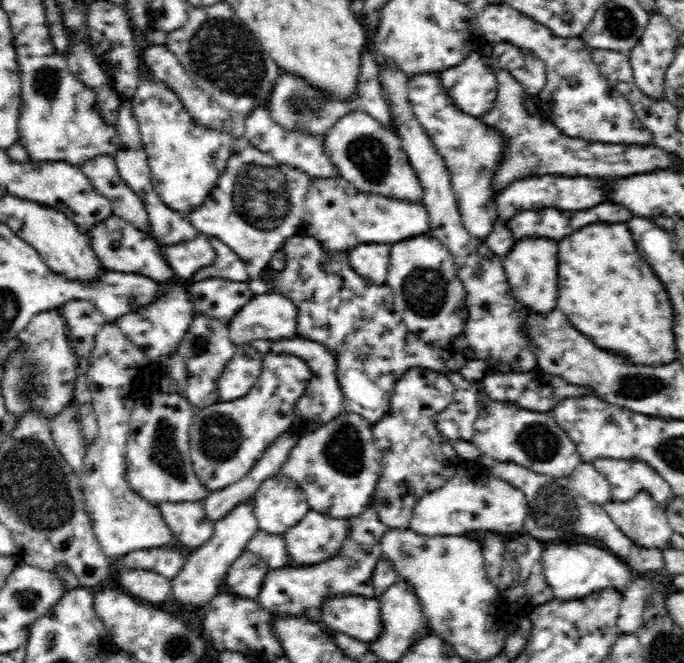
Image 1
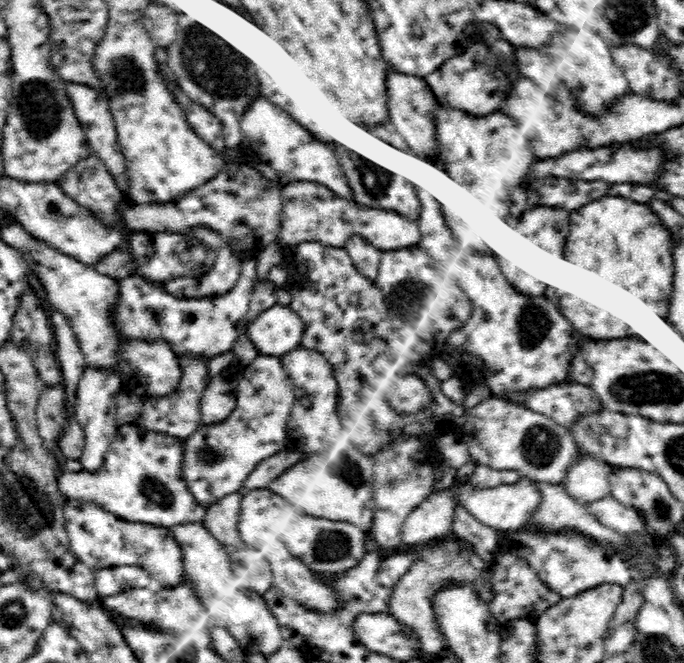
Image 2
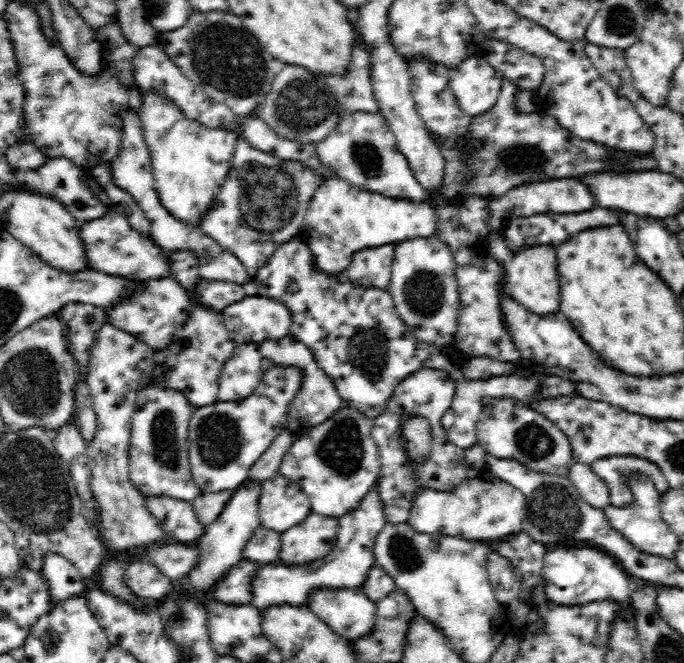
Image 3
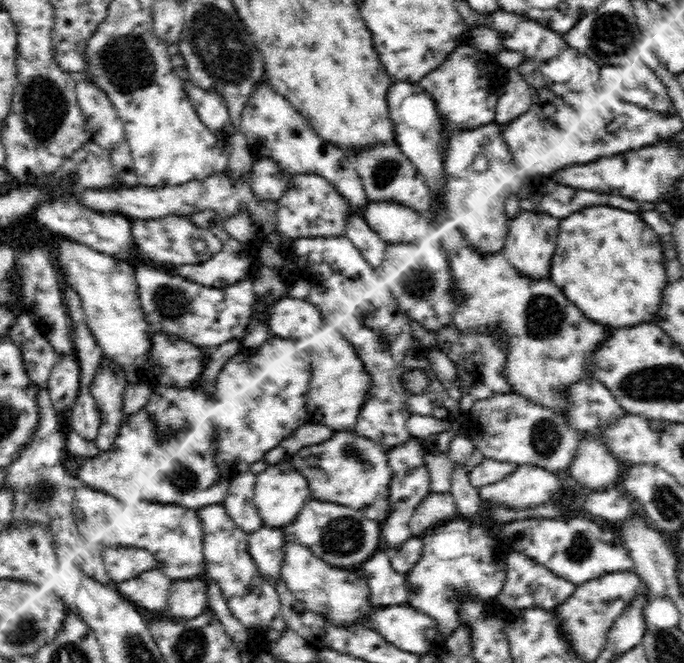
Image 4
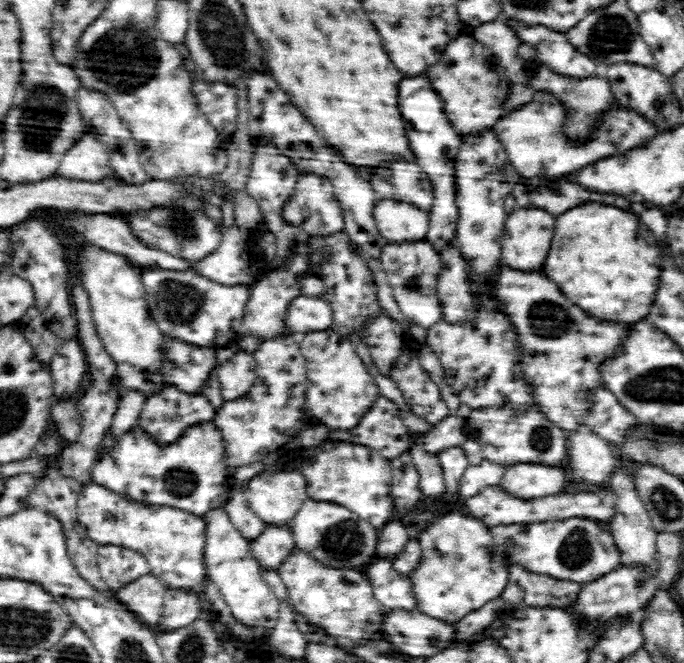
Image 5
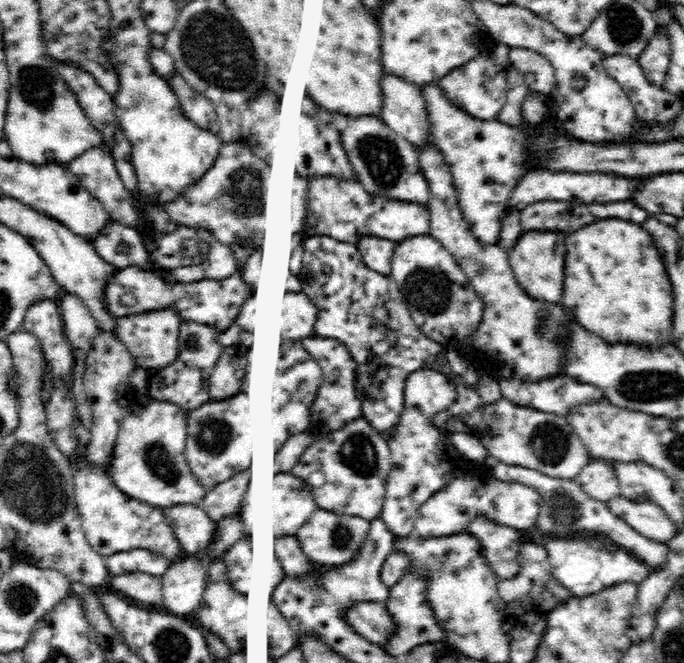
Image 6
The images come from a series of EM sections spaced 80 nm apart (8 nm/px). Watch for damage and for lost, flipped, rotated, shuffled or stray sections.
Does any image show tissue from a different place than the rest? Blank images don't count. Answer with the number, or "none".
none

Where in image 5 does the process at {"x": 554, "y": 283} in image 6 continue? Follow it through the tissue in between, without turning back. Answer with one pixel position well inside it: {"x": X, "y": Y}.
{"x": 526, "y": 244}

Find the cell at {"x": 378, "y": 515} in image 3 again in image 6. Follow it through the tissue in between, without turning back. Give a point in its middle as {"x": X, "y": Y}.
{"x": 318, "y": 602}

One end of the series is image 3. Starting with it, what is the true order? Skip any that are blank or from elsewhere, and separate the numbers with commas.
3, 1, 6, 2, 4, 5

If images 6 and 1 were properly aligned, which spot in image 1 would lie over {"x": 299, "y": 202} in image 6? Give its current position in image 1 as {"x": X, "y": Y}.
{"x": 289, "y": 201}

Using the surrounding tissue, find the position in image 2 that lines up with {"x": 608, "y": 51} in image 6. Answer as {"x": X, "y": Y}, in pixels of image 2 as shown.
{"x": 612, "y": 36}

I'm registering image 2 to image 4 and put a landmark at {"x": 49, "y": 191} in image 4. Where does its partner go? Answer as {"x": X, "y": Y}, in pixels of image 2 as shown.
{"x": 40, "y": 204}

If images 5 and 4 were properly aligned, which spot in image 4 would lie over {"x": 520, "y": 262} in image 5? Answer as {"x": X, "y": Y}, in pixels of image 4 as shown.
{"x": 523, "y": 259}

